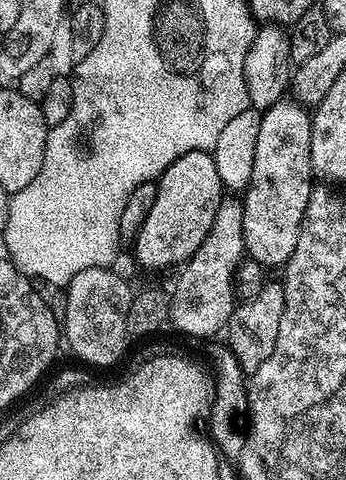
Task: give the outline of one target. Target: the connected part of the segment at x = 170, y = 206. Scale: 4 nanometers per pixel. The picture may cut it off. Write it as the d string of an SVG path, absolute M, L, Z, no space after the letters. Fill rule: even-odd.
M205 150L185 152L157 180L157 200L153 200L153 208L149 210L149 216L145 218L145 224L141 226L141 232L133 243L135 258L143 266L151 268L163 268L165 266L178 267L201 248L201 240L209 236L209 228L213 228L213 216L217 216L217 208L225 196L225 187L221 176L217 176L217 164L214 153Z

